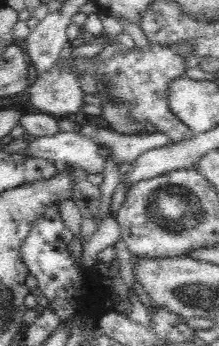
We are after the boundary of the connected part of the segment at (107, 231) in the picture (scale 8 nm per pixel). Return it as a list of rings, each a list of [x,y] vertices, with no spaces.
[[[108,213],[108,215],[100,222],[99,228],[83,245],[81,263],[85,269],[92,269],[97,260],[97,253],[102,249],[113,246],[116,241],[120,241],[121,231],[116,215]]]

